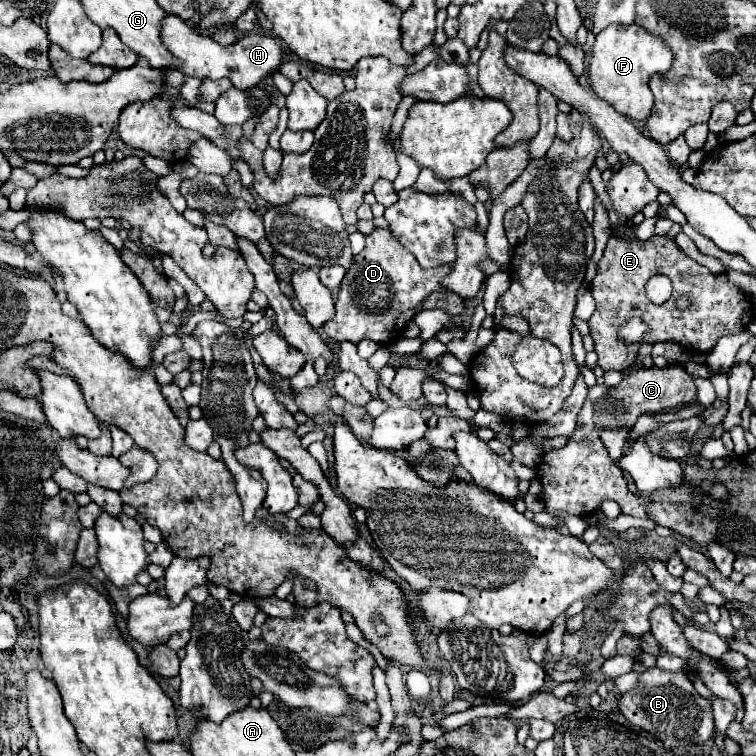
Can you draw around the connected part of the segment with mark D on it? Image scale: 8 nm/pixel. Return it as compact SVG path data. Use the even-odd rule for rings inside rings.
M376 228L366 236L366 248L354 256L352 266L346 270L336 298L336 314L330 322L326 322L324 330L338 342L350 340L358 344L368 338L376 344L390 344L396 336L400 336L402 328L424 310L422 304L432 292L452 294L442 286L442 278L446 278L452 270L454 264L430 270L422 268L414 254L410 254L390 230Z

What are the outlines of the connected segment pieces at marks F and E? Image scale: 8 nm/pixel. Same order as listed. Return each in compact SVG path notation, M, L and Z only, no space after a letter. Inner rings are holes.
M610 24L600 34L596 34L588 66L590 86L598 98L610 102L610 106L614 106L614 110L618 110L620 114L634 120L646 120L654 104L648 80L658 72L670 70L672 58L674 54L670 46L666 46L664 38L642 30L642 26L638 24Z
M610 236L604 248L604 256L598 262L598 274L590 288L596 300L596 312L588 320L590 336L594 336L594 350L598 354L598 366L602 370L624 372L628 362L636 360L636 350L640 344L622 344L616 338L618 324L632 316L642 318L648 324L648 334L644 342L676 342L692 352L708 352L714 348L720 336L740 334L754 316L750 298L734 286L726 274L712 274L706 266L698 266L690 256L678 248L678 244L668 236L654 236L650 240L624 240L620 236ZM664 274L672 280L672 298L660 306L652 304L644 292L644 284L654 276ZM688 294L692 304L686 310L676 308L676 296Z

